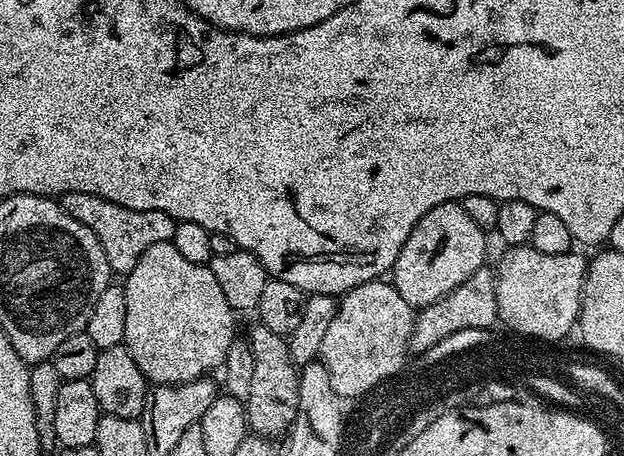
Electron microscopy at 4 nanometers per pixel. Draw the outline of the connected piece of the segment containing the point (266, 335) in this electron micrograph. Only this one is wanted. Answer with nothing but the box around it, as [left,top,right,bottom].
[246,324,300,437]

